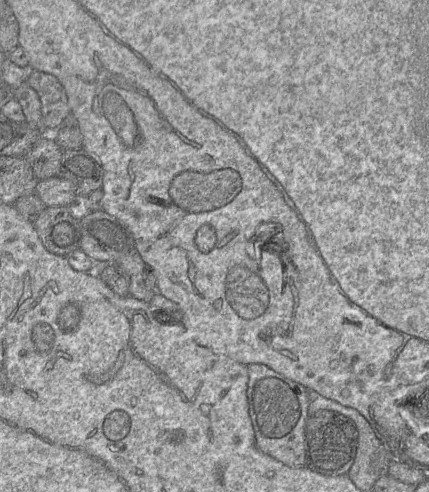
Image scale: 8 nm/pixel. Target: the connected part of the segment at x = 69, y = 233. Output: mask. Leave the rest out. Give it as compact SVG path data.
M67 206L46 207L32 224L49 252L68 256L80 250L80 221L71 216Z

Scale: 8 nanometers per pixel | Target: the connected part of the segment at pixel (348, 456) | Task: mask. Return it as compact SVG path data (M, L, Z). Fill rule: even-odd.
M323 407L323 409L320 409L319 412L316 413L314 416L309 416L309 411L308 411L308 416L307 416L307 425L306 425L306 441L307 441L307 462L306 466L309 468L313 469L316 472L319 472L324 475L329 475L329 476L337 476L337 475L345 475L348 474L355 456L356 456L356 451L357 451L357 443L358 443L358 428L355 422L350 419L349 417L343 415L342 413L338 412L337 410L334 409L326 409L326 407Z

